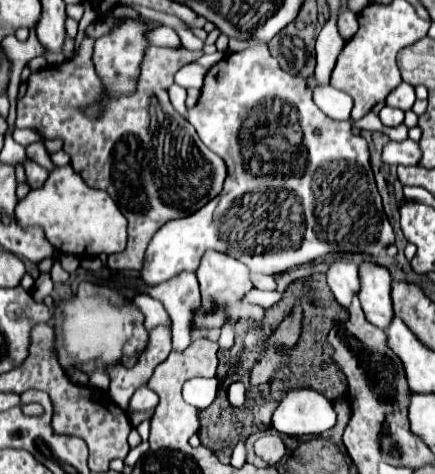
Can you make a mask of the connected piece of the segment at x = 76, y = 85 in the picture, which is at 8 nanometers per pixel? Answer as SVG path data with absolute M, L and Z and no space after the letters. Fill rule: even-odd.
M87 37L81 43L79 55L71 61L63 61L57 67L45 67L41 71L31 73L29 85L25 95L17 103L17 127L35 127L43 133L45 139L61 137L63 149L71 155L71 167L83 177L83 181L89 187L97 187L107 191L121 213L129 219L129 243L127 249L109 255L107 265L115 271L141 271L147 245L151 237L157 233L161 225L173 219L187 217L207 205L213 197L217 197L223 189L223 181L227 177L227 167L221 157L217 157L213 151L209 151L193 125L179 115L171 101L169 101L169 87L173 85L173 75L187 63L193 63L201 53L193 53L187 49L167 49L167 47L147 47L143 61L141 61L141 73L137 77L137 89L133 95L119 97L117 101L113 97L105 97L105 89L101 85L101 79L97 73L91 71L91 53L93 53L93 37ZM101 105L101 113L97 117L85 115L83 107Z

